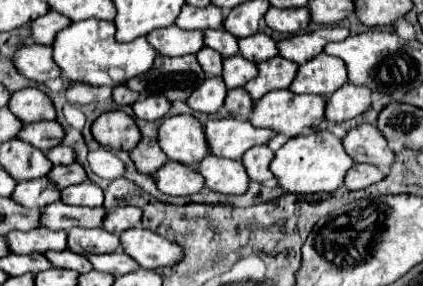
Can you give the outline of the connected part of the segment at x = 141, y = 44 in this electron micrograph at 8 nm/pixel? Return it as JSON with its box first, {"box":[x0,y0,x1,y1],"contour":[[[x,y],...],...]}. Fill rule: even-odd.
{"box":[52,19,156,87],"contour":[[[88,19],[70,23],[56,35],[52,43],[52,55],[56,65],[62,69],[62,79],[70,83],[86,83],[92,87],[115,87],[148,71],[156,57],[156,51],[148,45],[146,37],[138,37],[130,43],[114,41],[116,27],[112,21]]]}

